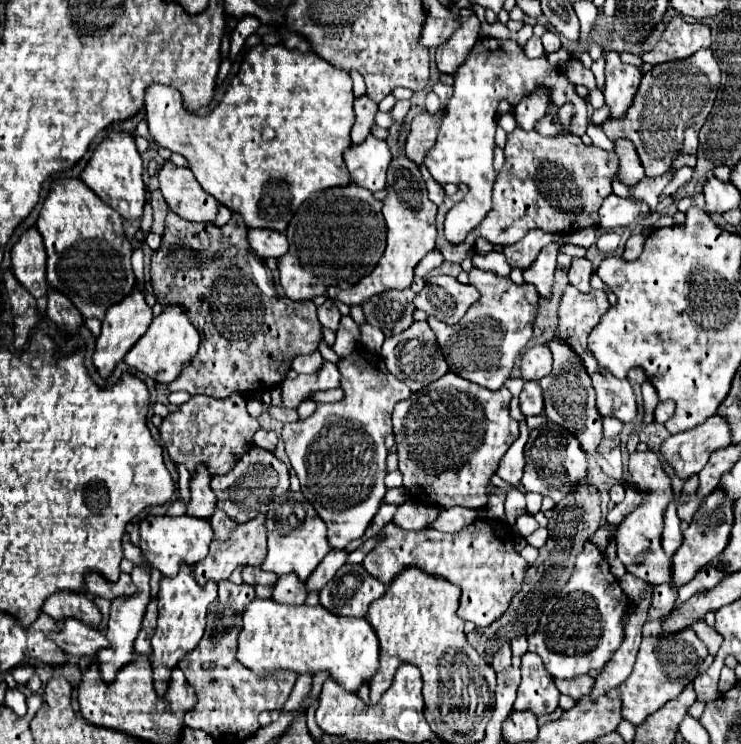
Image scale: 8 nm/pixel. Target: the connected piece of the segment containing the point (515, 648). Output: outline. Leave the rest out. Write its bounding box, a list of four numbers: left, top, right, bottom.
[511,634,528,657]

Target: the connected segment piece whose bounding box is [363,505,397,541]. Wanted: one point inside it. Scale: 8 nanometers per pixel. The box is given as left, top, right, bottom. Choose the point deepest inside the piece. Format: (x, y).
(386, 512)

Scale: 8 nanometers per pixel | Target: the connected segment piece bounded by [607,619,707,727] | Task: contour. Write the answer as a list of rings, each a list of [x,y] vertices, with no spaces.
[[[661,619],[649,621],[647,627],[643,627],[643,643],[633,667],[633,673],[629,675],[627,683],[623,687],[611,689],[609,697],[619,697],[623,701],[621,715],[635,727],[641,725],[651,713],[655,713],[659,707],[663,707],[669,699],[675,699],[695,677],[697,677],[697,663],[701,663],[707,657],[707,647],[701,643],[701,639],[695,635],[693,629],[681,631],[679,635],[661,635]]]

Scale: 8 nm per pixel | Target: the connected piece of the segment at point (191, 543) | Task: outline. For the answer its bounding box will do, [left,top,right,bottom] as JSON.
[139,517,211,577]

